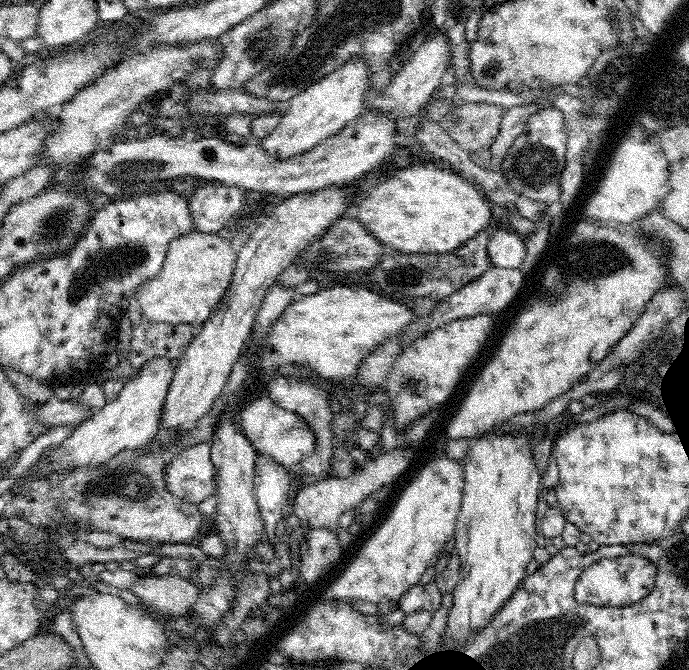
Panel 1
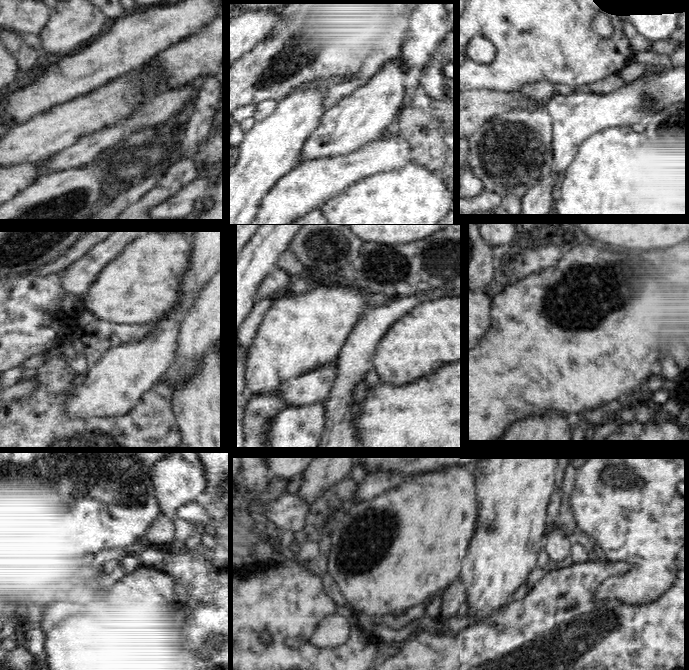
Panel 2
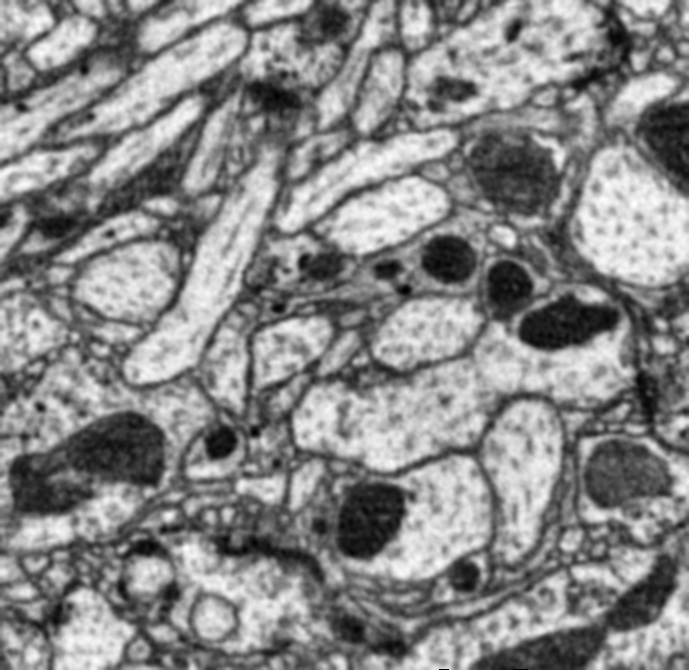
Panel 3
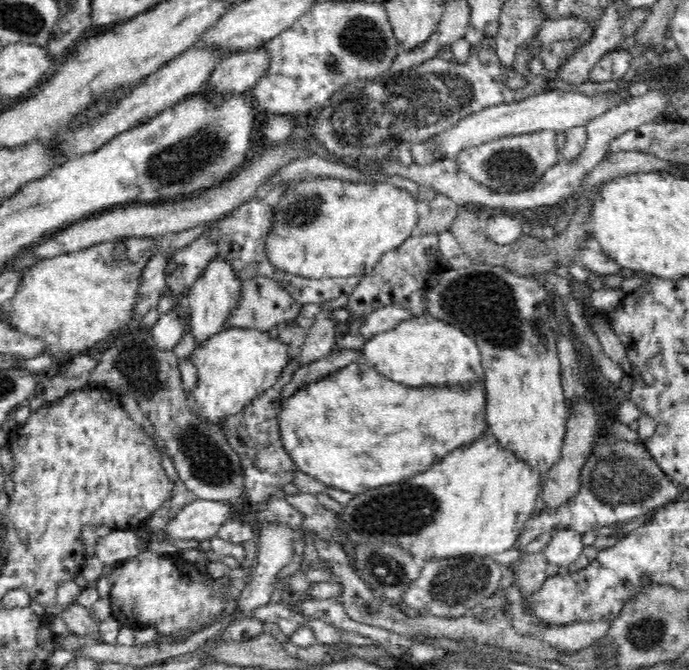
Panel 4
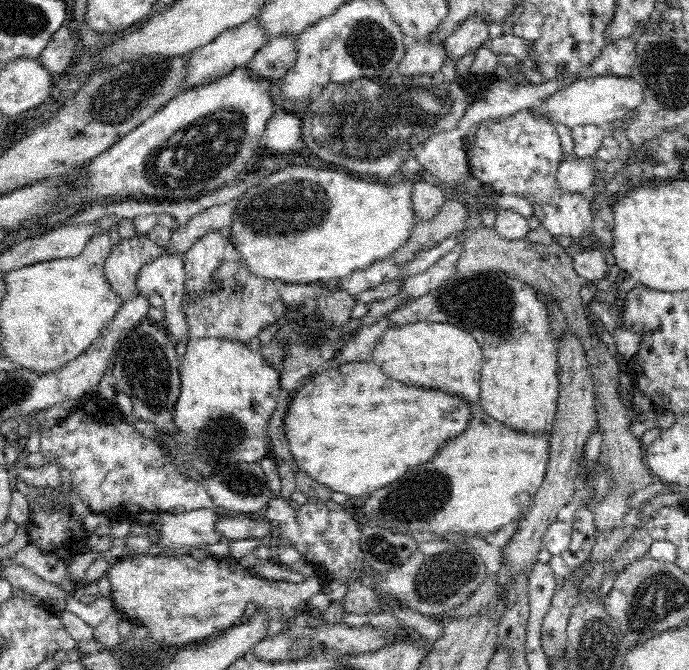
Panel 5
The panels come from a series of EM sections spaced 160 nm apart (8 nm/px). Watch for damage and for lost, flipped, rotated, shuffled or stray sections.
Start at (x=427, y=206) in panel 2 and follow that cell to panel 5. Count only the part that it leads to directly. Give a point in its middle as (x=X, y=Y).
(x=305, y=223)

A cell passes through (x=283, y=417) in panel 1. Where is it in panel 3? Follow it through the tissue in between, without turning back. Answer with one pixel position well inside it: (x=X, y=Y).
(x=577, y=350)

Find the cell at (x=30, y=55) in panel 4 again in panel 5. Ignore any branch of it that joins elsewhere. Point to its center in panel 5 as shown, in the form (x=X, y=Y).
(x=24, y=85)

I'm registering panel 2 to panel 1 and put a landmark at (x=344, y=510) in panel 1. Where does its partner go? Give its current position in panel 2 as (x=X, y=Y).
(x=324, y=512)

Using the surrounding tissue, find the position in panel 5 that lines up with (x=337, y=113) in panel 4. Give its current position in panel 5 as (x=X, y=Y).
(x=339, y=112)

